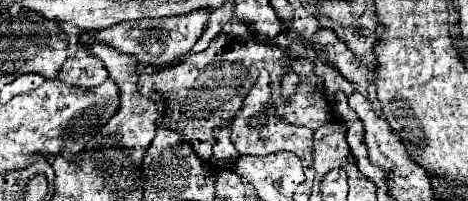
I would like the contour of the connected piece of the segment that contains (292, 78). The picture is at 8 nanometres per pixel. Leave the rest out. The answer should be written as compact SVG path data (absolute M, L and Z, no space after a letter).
M287 71L287 73L283 75L281 93L285 99L289 99L289 97L295 93L295 89L297 89L297 83L299 83L299 75L297 75L297 73L293 73L293 71Z

